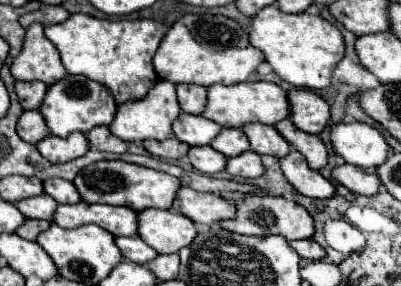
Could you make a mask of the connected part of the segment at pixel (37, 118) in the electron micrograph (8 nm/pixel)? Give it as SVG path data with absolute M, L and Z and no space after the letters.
M38 110L24 112L24 114L18 118L16 134L18 134L24 142L28 142L28 144L38 144L44 136L48 136L46 122L42 122L42 114L38 114Z

